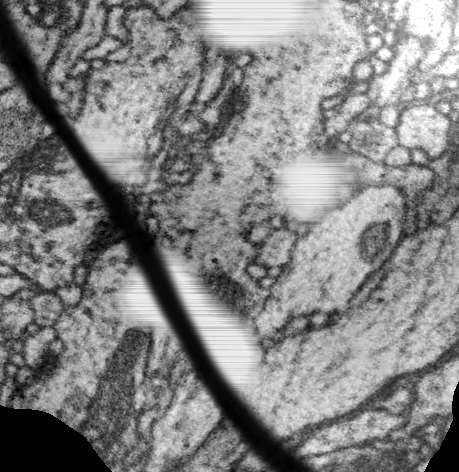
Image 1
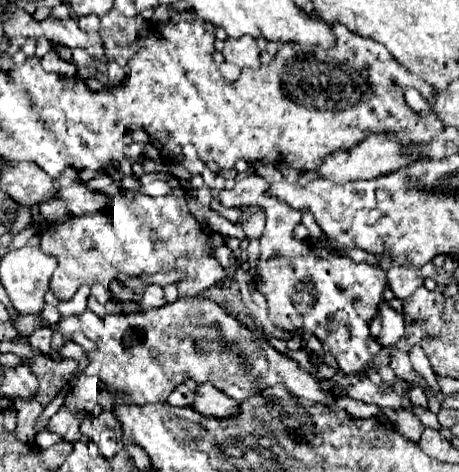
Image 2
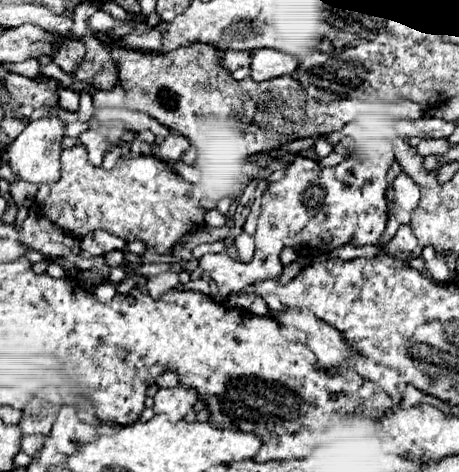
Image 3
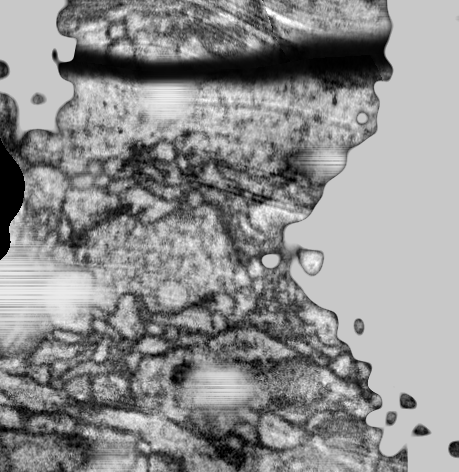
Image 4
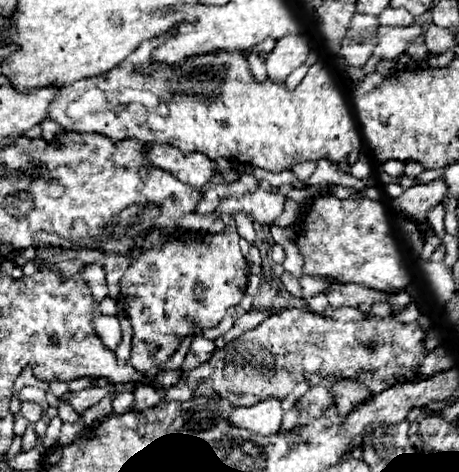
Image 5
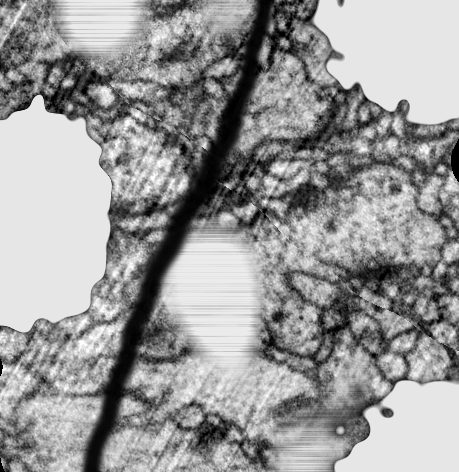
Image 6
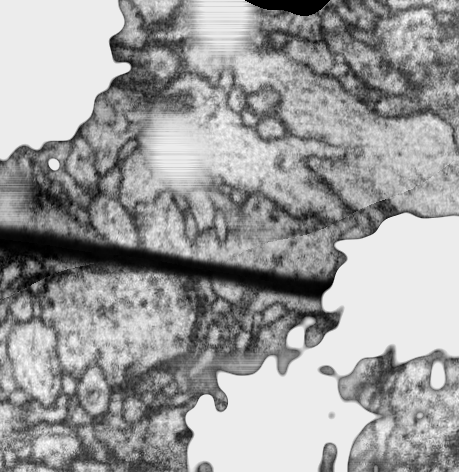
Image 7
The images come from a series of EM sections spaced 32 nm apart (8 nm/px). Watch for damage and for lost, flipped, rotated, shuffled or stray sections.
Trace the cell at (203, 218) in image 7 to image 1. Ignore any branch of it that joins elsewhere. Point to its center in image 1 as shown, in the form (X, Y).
(274, 250)

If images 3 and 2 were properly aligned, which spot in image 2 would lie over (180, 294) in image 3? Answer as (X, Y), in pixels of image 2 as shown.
(211, 158)

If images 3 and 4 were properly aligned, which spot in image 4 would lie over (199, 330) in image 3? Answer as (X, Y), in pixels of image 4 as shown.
(266, 132)

